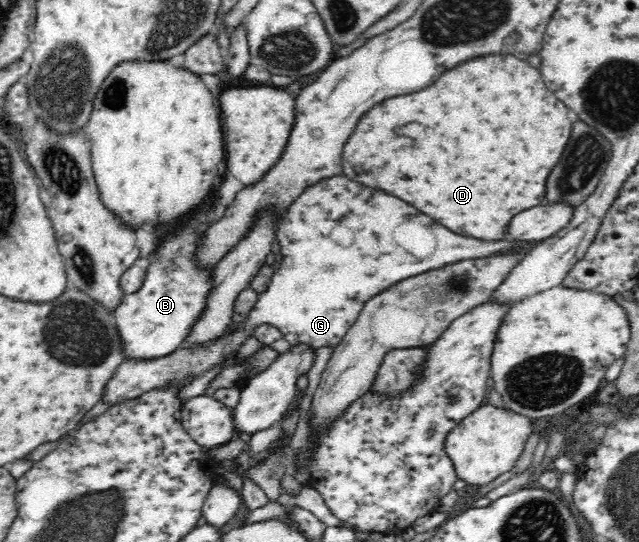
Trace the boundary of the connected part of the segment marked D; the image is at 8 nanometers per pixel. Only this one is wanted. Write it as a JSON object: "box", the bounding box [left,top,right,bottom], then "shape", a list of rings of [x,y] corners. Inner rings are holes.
{"box":[341,55,577,244],"shape":[[[540,55],[530,56],[527,62],[515,56],[469,60],[421,92],[375,104],[359,119],[343,146],[341,173],[417,206],[455,234],[490,244],[507,240],[509,220],[545,200],[547,176],[559,162],[573,122],[577,122],[577,116],[547,90],[543,76],[535,70],[540,69]]]}

